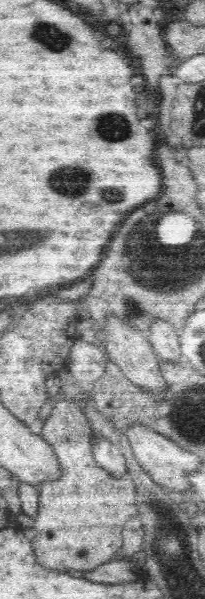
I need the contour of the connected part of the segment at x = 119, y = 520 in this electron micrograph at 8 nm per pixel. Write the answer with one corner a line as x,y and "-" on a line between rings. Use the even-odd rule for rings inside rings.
90,393
83,394
80,401
79,399
59,399
54,406
55,410
52,410
45,423
40,424
39,429
37,429
41,438
53,447
53,453
59,461
59,467
61,467
63,474
61,474
61,478
37,485
40,489
40,498
36,521
33,526
23,529
23,533
34,548
35,559
41,566
54,571
88,571
111,561
122,545
124,524
140,515
135,501
137,489
132,479
128,475
116,478
101,469
94,460
91,442
93,442
93,435
96,432
93,432
82,411
86,402
91,400

